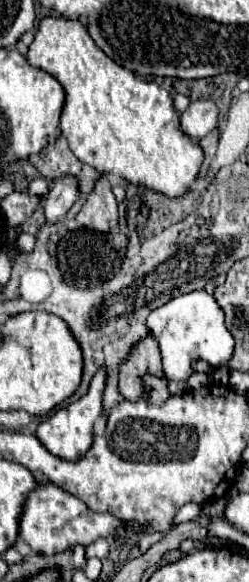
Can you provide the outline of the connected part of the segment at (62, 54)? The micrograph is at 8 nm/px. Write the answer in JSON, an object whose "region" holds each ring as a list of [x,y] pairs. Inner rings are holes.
{"region":[[[49,17],[39,23],[35,41],[29,45],[27,59],[33,67],[47,71],[63,85],[65,105],[61,113],[61,133],[79,161],[95,167],[103,175],[117,177],[129,185],[141,185],[165,197],[183,197],[189,193],[205,155],[197,143],[199,139],[191,139],[181,131],[181,115],[173,107],[173,97],[163,87],[153,81],[141,81],[129,69],[117,65],[95,45],[79,21],[63,17]]]}

